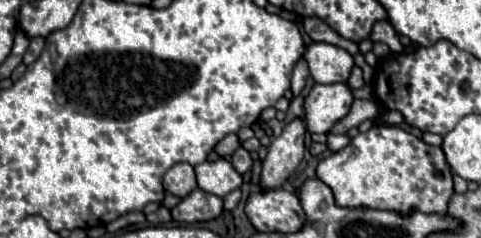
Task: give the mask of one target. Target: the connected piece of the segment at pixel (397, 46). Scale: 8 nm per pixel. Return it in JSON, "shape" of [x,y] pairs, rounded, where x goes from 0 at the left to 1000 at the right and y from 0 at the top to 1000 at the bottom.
{"shape":[[[784,88],[771,122],[767,164],[773,176],[805,181],[813,197],[813,214],[821,214],[821,223],[830,223],[838,206],[838,189],[834,189],[834,172],[830,172],[830,155],[809,88]]]}

